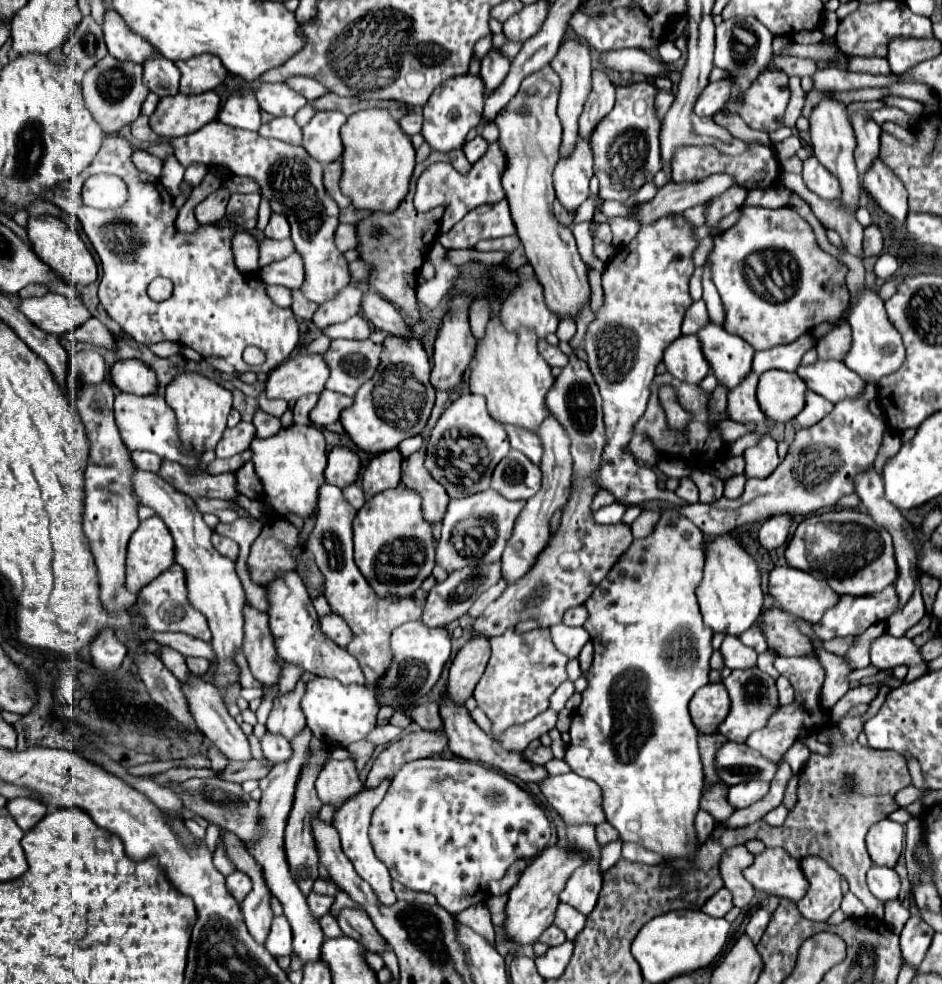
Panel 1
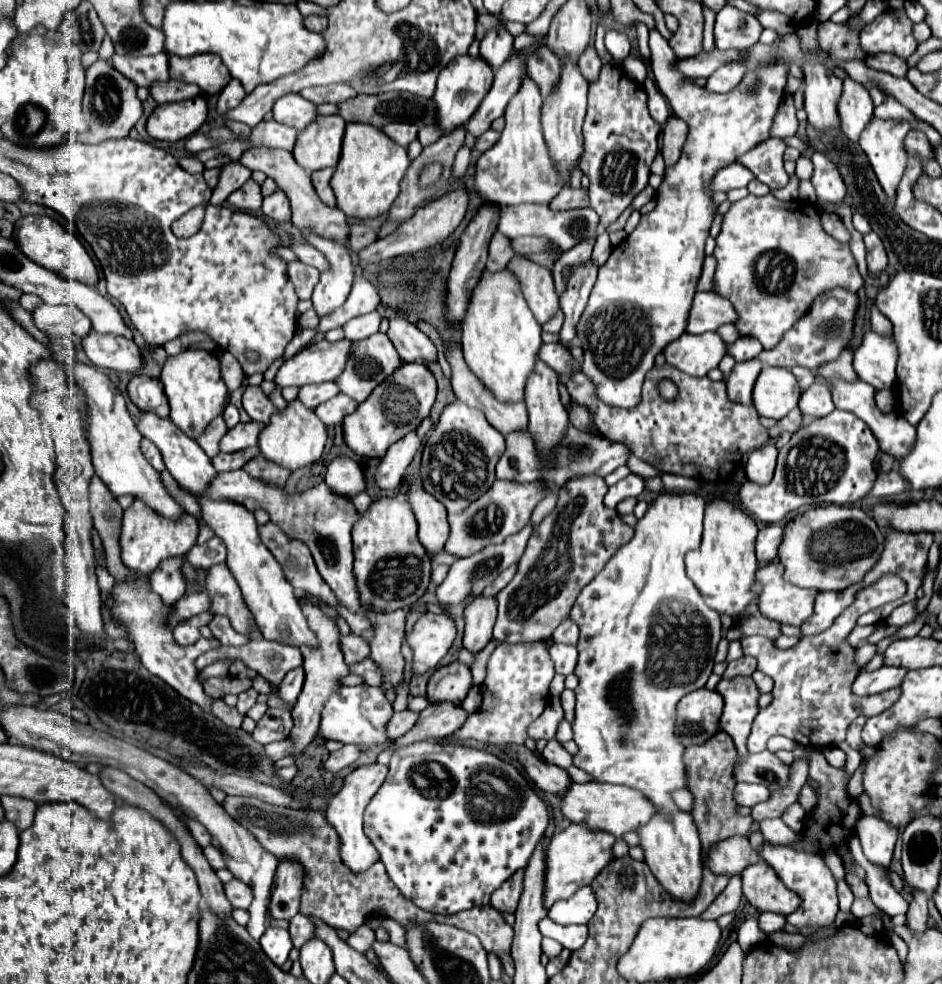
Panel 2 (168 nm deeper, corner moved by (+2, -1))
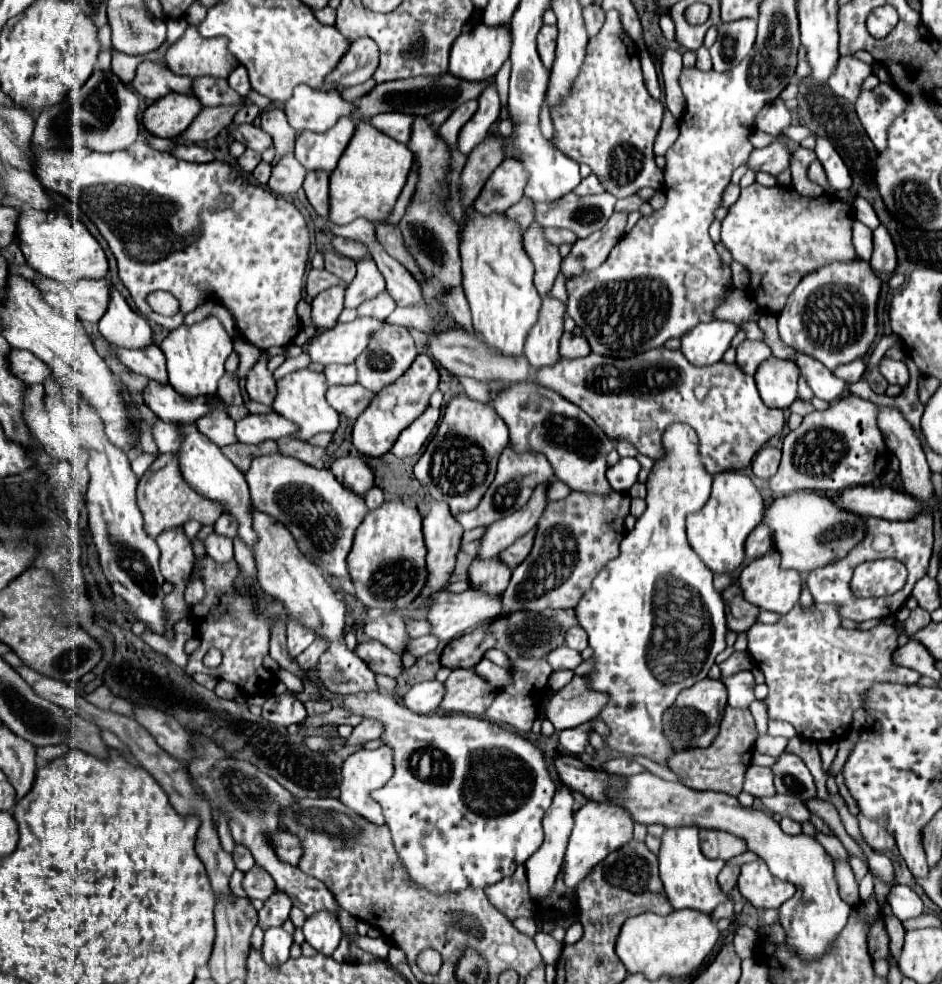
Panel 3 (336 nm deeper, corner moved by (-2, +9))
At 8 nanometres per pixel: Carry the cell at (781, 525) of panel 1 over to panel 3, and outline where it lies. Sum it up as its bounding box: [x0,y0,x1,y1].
[745,523,773,559]

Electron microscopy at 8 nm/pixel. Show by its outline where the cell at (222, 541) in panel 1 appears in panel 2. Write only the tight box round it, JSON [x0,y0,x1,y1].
[185,537,227,569]

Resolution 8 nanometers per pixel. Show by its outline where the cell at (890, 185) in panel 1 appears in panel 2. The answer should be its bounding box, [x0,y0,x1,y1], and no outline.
[861,115,909,199]

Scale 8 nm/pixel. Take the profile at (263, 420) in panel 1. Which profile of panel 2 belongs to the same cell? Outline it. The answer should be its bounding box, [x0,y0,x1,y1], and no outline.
[243,385,277,425]

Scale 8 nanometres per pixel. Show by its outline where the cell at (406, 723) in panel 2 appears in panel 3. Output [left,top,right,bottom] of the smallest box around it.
[403,681,445,715]

